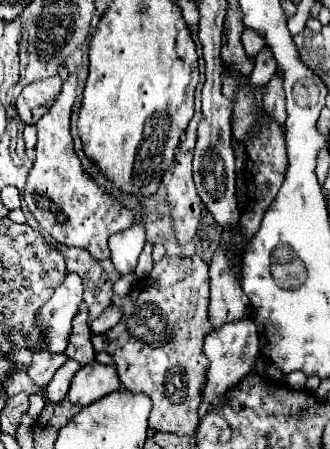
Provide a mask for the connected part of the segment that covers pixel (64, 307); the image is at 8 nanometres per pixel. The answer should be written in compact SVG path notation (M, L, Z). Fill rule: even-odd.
M68 274L56 288L54 296L40 310L40 326L46 334L46 350L62 354L68 346L72 318L82 304L82 280L78 274Z

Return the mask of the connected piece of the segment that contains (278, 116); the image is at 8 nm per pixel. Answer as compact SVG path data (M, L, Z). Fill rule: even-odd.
M274 74L268 84L264 84L262 108L280 126L286 122L286 100L284 100L284 90L282 90L282 78L278 74Z

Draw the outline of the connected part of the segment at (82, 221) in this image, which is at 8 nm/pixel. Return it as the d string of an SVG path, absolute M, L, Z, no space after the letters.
M70 72L66 78L60 96L50 106L50 110L42 116L38 126L38 144L36 144L36 162L26 182L24 200L30 212L40 222L42 230L46 230L56 242L66 246L78 246L88 250L96 260L106 260L108 238L114 232L130 228L134 224L134 210L128 210L116 198L106 194L102 186L98 186L88 172L84 172L82 162L74 150L74 140L70 136L70 114L76 100L76 72Z

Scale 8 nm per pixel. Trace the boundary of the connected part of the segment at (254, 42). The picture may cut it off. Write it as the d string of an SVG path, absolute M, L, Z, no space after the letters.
M246 28L241 37L242 44L244 46L246 54L253 57L260 52L266 45L266 42L260 34L255 30Z

